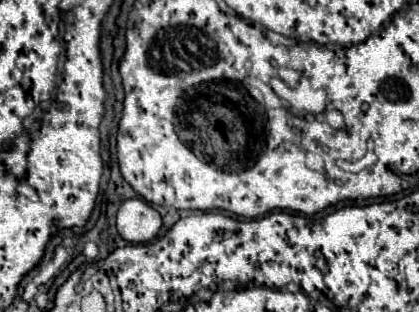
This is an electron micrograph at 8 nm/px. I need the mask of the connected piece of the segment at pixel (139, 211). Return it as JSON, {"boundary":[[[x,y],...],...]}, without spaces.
{"boundary":[[[127,199],[117,213],[117,231],[125,241],[149,243],[161,229],[161,215],[141,199]]]}

